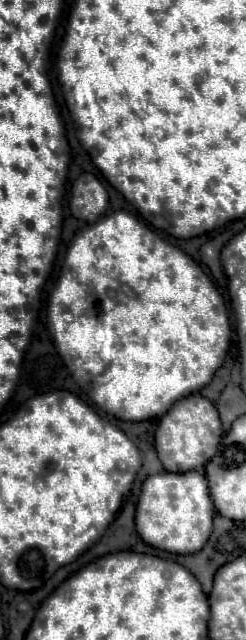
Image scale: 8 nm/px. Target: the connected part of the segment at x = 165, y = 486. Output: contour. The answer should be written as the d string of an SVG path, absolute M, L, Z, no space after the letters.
M190 470L184 474L160 472L148 476L136 506L136 530L142 540L154 548L172 554L194 554L202 550L212 532L214 504L204 474Z

